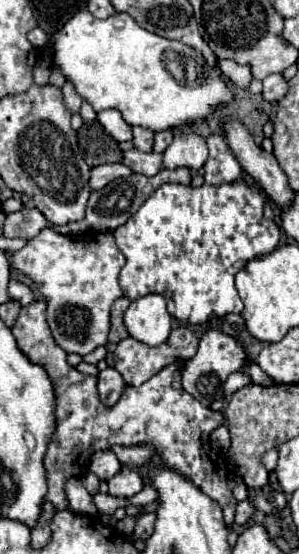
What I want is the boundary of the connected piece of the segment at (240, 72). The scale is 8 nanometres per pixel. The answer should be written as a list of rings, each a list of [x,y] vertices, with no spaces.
[[[217,60],[219,66],[221,66],[221,72],[223,76],[235,84],[237,88],[247,88],[249,82],[251,82],[251,72],[247,70],[247,66],[235,66],[235,62],[223,62],[223,60]]]

